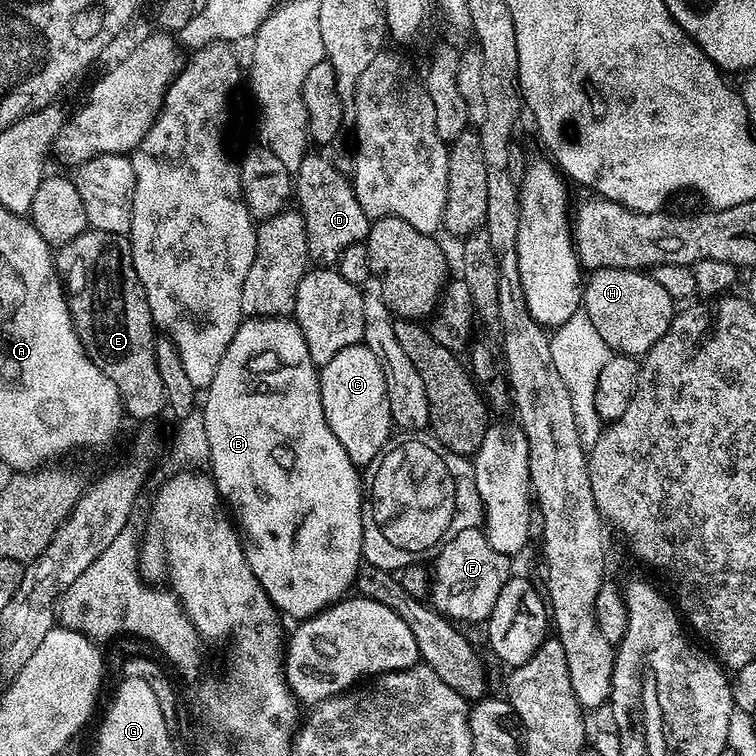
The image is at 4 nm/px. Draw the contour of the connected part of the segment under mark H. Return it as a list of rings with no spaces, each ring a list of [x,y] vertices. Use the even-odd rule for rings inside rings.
[[[597,268],[582,284],[582,310],[594,322],[602,342],[613,353],[643,358],[666,334],[674,315],[674,301],[651,274],[634,268]]]

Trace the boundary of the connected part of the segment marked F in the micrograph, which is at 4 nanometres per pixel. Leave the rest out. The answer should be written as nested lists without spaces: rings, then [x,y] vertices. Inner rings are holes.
[[[480,528],[462,530],[462,534],[454,534],[450,542],[435,553],[436,569],[432,568],[430,604],[444,617],[448,617],[452,622],[465,620],[468,624],[476,624],[487,621],[489,614],[494,610],[494,602],[498,602],[498,593],[502,591],[502,586],[507,582],[510,575],[509,557],[503,556],[494,546],[490,546],[487,535]]]

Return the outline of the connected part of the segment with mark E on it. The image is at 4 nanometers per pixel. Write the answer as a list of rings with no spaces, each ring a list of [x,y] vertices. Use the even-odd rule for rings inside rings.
[[[85,230],[69,244],[59,245],[54,259],[82,346],[118,386],[125,413],[136,422],[153,421],[160,411],[165,411],[168,400],[155,362],[158,329],[152,323],[138,270],[134,270],[131,239]]]

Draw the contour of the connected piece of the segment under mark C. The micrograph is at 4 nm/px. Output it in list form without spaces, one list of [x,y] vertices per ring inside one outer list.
[[[362,342],[354,346],[346,346],[346,350],[338,350],[338,354],[330,358],[330,362],[323,364],[319,373],[322,410],[326,414],[326,422],[330,422],[330,430],[334,430],[334,436],[342,442],[342,446],[346,446],[346,452],[357,466],[373,463],[376,455],[388,443],[394,432],[386,378],[374,350],[370,350]]]

